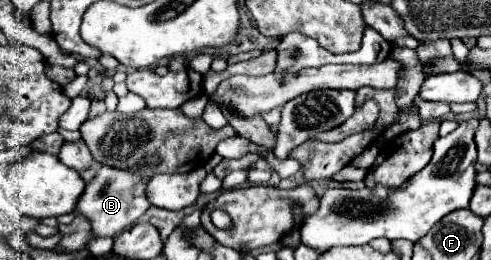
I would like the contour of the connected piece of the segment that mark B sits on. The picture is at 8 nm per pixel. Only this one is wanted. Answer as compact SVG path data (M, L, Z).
M102 165L96 177L86 185L86 191L82 193L76 207L76 211L90 221L92 237L116 237L126 227L136 223L150 207L144 195L144 187L146 187L146 181L142 179L140 171L120 171L120 169Z

